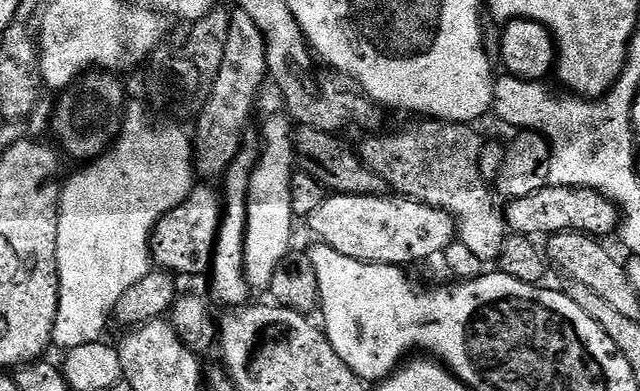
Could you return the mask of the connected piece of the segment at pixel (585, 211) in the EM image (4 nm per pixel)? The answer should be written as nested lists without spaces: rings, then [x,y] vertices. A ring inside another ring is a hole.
[[[548,185],[529,196],[510,200],[505,207],[508,232],[550,237],[562,231],[582,231],[592,237],[604,237],[620,226],[621,211],[607,196],[588,187]]]

